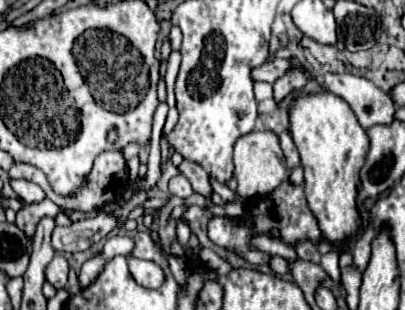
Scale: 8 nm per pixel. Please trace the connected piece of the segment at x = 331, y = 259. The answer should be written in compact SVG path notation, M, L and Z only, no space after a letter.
M341 250L331 251L321 257L321 267L334 281L340 281L341 279L339 268L339 255L341 255L341 253L343 253Z

